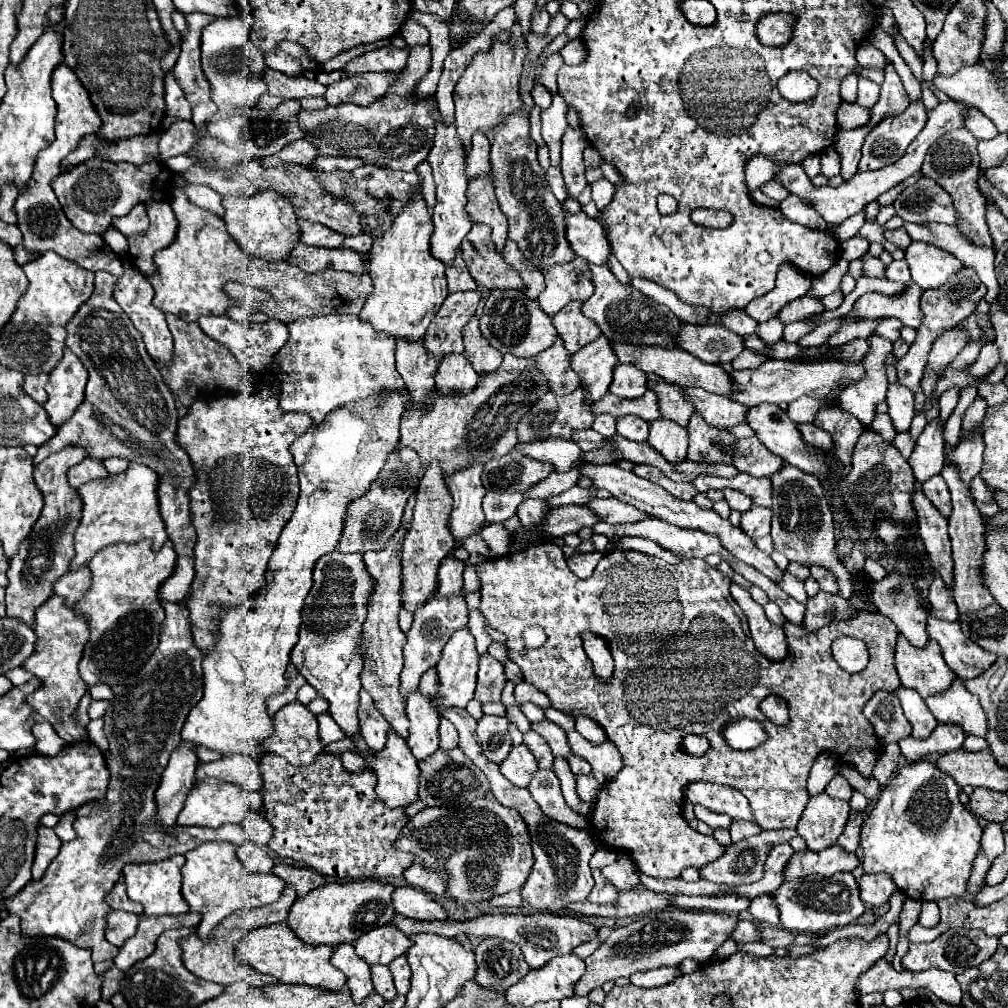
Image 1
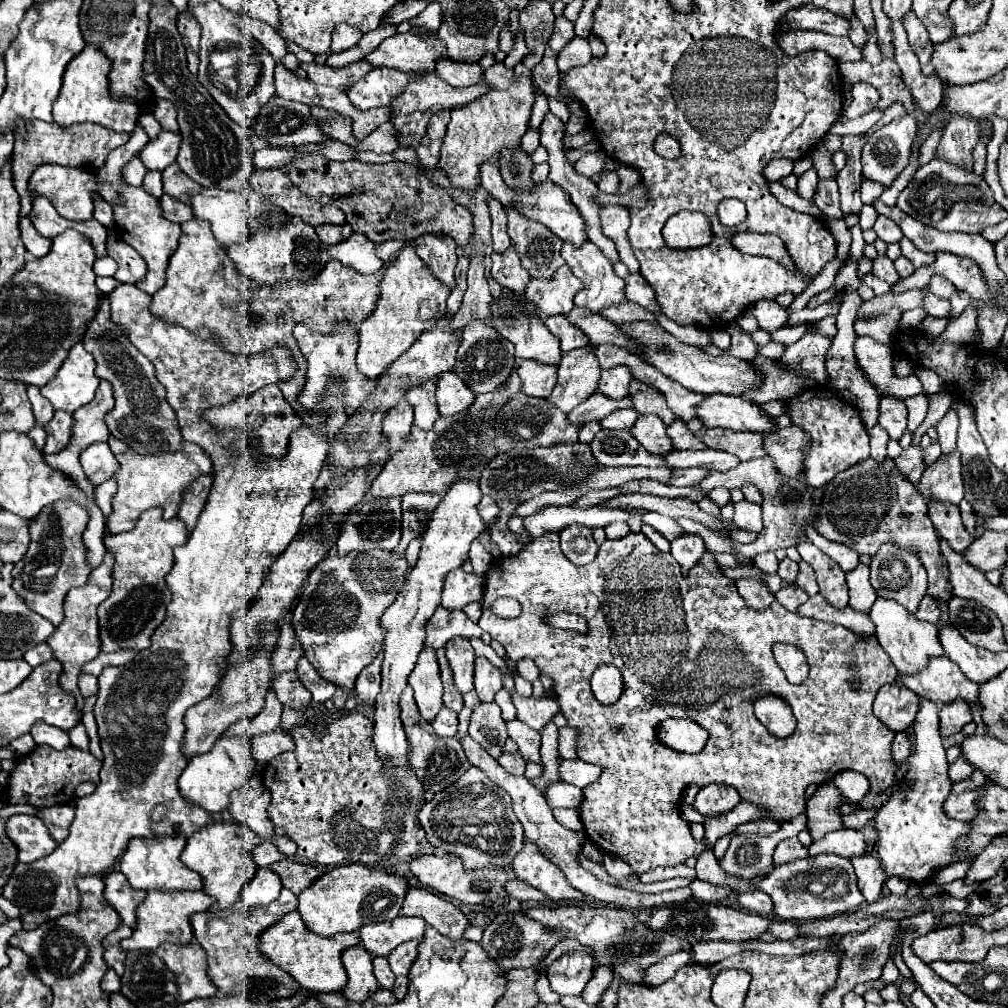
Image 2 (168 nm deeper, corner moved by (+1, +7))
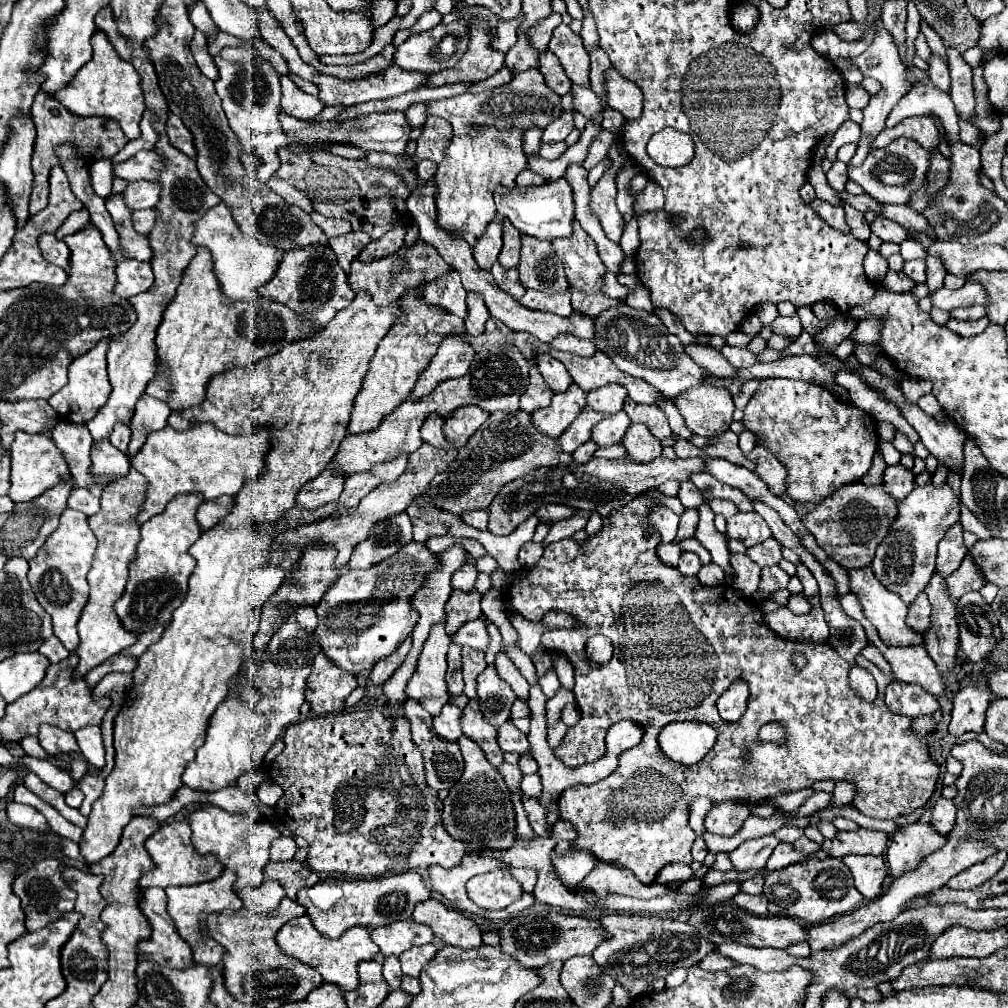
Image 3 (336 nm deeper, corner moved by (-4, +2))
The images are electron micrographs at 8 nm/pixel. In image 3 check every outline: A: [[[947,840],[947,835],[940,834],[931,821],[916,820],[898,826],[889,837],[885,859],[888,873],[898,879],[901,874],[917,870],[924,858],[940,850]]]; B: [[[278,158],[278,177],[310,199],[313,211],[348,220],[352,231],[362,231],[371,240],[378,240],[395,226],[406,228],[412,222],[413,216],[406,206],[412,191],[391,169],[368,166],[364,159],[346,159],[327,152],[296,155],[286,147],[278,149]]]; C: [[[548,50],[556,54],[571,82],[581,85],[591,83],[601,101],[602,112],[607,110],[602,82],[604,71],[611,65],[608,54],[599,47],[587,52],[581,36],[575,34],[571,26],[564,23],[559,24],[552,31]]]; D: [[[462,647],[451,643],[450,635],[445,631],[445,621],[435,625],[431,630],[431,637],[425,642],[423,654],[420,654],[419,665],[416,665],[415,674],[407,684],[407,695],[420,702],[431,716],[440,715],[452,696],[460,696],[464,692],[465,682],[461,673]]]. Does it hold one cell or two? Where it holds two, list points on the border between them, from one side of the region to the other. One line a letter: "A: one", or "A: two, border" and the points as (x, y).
A: one
B: one
C: two, border (589, 52), (588, 80), (590, 82)
D: two, border (450, 642), (446, 652), (446, 671), (444, 674), (448, 693)

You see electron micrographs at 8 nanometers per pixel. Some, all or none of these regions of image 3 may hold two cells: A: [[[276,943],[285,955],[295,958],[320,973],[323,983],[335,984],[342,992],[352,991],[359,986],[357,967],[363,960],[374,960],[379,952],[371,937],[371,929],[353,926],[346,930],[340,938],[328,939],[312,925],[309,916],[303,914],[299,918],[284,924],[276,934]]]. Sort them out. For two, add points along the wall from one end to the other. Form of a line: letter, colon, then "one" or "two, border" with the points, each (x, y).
A: one

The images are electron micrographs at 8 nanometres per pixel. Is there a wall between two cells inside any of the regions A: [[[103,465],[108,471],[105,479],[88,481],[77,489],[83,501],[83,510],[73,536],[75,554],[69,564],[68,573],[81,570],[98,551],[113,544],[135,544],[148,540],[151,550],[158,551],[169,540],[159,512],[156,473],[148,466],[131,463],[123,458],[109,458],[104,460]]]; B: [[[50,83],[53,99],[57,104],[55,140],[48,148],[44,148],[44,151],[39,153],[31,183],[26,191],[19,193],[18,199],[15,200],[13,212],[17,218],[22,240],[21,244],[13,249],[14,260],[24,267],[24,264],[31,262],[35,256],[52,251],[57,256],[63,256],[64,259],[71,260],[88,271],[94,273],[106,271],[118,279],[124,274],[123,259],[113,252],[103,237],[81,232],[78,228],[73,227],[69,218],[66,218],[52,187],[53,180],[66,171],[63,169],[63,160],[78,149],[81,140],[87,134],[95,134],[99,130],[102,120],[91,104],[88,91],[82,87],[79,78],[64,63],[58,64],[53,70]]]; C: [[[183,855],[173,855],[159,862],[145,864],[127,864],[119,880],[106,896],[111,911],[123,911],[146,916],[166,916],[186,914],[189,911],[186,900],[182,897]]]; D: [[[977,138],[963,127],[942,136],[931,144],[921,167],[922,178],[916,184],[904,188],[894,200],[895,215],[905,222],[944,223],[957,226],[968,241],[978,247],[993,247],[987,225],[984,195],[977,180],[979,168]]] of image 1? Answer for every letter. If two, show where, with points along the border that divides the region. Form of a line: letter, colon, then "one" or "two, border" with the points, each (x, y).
A: two, border (131, 463), (123, 473), (107, 477)
B: one
C: two, border (123, 880), (126, 894), (141, 906), (143, 913)
D: two, border (923, 176), (933, 179), (951, 197), (951, 203), (956, 213), (955, 225)

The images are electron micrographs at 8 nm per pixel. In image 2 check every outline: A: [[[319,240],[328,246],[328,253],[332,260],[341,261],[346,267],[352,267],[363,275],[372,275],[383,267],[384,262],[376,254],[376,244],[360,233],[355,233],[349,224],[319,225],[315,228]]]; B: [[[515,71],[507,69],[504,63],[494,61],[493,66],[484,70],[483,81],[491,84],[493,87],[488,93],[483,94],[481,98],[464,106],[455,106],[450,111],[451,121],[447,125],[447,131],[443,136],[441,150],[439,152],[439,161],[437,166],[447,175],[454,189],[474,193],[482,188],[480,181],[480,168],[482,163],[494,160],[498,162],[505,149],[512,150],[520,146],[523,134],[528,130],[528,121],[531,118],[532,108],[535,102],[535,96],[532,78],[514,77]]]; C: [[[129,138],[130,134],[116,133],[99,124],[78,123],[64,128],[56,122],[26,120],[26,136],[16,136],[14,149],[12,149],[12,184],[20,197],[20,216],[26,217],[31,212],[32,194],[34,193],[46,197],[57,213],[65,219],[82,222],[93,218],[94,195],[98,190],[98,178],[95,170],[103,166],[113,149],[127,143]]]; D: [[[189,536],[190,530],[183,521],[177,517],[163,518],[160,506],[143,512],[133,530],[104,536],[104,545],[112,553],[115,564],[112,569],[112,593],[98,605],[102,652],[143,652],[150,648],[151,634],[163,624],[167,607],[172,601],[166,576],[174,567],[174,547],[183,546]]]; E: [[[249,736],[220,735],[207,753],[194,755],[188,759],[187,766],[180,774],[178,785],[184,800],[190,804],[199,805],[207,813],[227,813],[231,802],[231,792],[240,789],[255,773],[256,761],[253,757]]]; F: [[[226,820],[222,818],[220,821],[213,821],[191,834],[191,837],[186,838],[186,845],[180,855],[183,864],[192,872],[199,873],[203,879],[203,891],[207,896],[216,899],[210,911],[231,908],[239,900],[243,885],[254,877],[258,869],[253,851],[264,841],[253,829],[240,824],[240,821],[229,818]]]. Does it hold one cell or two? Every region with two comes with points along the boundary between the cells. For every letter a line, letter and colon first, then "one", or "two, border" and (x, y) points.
A: two, border (353, 231), (347, 238), (328, 246)
B: one
C: two, border (94, 171), (88, 166), (41, 164), (31, 174), (27, 183), (33, 192)
D: one
E: one
F: one

